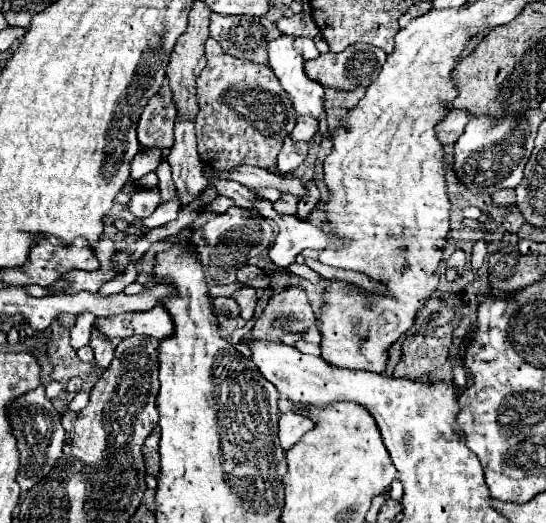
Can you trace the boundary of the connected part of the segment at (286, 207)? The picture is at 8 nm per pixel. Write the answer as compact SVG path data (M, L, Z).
M282 194L280 196L280 200L276 200L274 202L274 210L276 212L280 212L280 214L296 214L296 206L298 206L298 196L294 196L294 194Z

